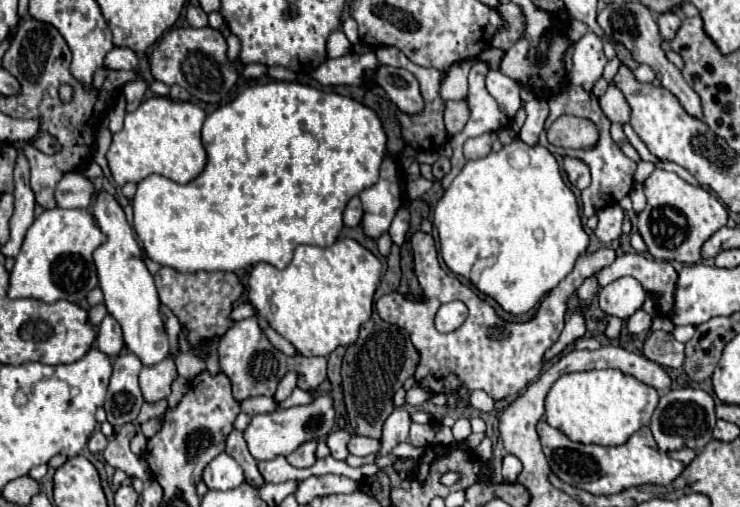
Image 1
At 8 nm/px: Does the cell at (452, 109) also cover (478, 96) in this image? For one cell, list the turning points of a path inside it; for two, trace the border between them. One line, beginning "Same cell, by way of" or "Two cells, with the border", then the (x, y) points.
Two cells, with the border (449, 138), (462, 132), (463, 128), (467, 125), (470, 112), (466, 99)

